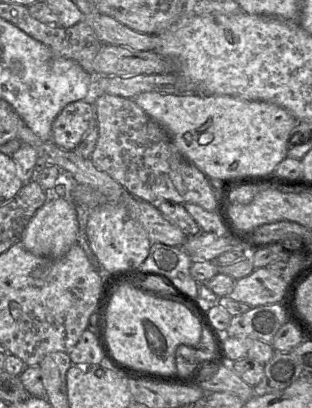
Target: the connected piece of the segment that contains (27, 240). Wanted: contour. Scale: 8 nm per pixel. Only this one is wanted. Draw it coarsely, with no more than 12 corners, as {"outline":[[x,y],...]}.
{"outline":[[47,191],[20,241],[58,259],[77,243],[75,203]]}

